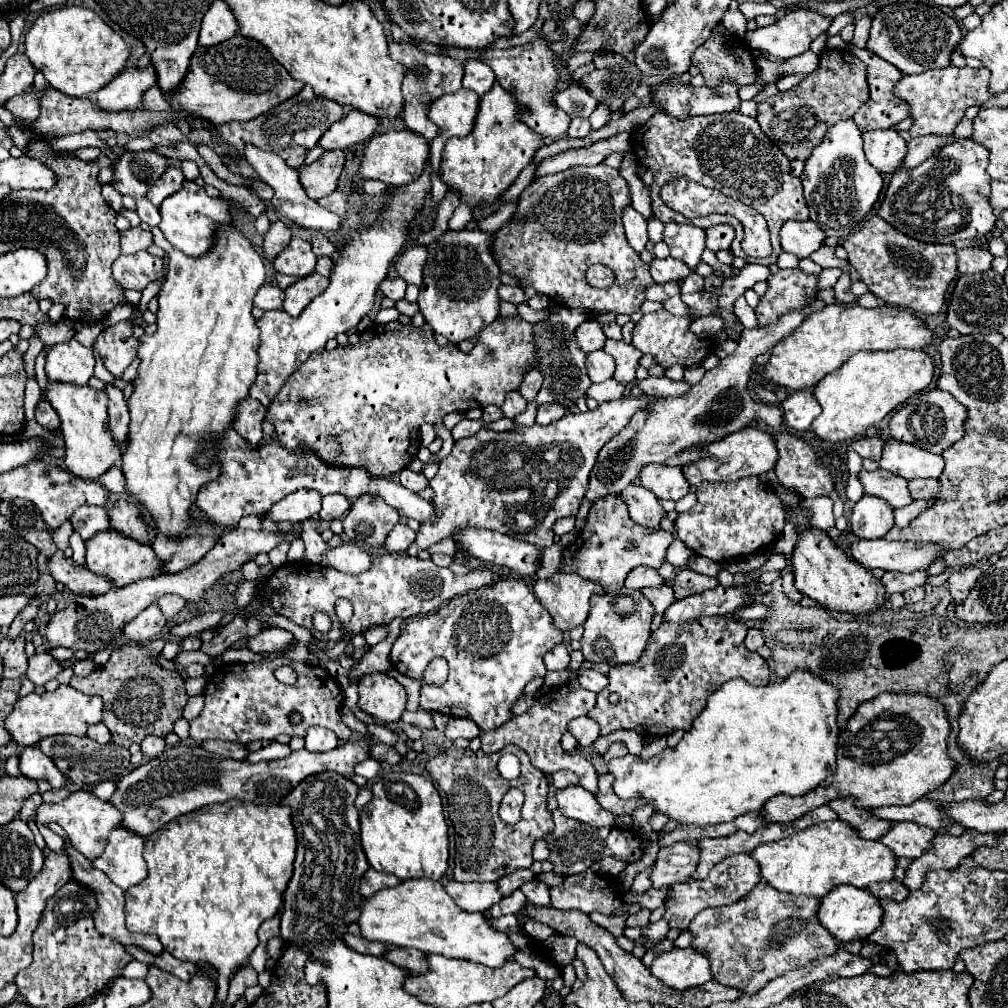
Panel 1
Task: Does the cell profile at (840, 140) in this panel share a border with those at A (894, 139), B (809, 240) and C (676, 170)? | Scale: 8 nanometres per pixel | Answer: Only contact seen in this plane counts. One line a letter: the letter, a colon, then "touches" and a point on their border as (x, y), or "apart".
A: touches (866, 157)
B: touches (818, 226)
C: touches (804, 197)

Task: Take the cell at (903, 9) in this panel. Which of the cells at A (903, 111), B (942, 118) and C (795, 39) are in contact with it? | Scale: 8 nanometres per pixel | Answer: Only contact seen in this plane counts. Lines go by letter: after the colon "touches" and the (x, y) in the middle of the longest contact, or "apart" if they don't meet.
A: touches (885, 60)
B: touches (927, 69)
C: apart

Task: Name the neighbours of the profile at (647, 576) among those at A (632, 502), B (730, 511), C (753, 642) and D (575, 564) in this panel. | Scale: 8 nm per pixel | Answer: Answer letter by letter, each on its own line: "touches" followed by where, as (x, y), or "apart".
A: apart
B: apart
C: apart
D: touches (637, 567)

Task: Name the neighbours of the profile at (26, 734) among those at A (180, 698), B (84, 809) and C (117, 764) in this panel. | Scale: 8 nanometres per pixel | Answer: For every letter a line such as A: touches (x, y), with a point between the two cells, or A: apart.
A: touches (90, 694)
B: apart
C: touches (61, 734)

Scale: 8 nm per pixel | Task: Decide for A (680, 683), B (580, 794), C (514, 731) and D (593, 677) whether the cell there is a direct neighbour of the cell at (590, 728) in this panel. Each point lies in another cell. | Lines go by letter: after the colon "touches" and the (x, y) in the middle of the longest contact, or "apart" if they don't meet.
A: touches (596, 722)
B: apart
C: touches (573, 719)
D: apart

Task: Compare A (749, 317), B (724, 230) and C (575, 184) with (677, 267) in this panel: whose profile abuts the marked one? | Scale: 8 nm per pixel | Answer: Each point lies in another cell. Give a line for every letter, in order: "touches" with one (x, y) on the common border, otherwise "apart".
A: apart
B: apart
C: touches (650, 274)

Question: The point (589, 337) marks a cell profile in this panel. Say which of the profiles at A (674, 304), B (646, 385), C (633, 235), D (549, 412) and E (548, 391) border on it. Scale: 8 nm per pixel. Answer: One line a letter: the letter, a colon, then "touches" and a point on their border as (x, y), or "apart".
A: apart
B: apart
C: apart
D: apart
E: touches (576, 337)

